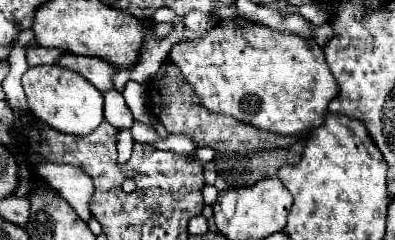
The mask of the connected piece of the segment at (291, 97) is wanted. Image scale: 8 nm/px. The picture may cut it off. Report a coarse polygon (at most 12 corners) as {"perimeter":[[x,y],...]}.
{"perimeter":[[242,17],[170,60],[208,110],[322,126],[338,84],[314,40]]}

